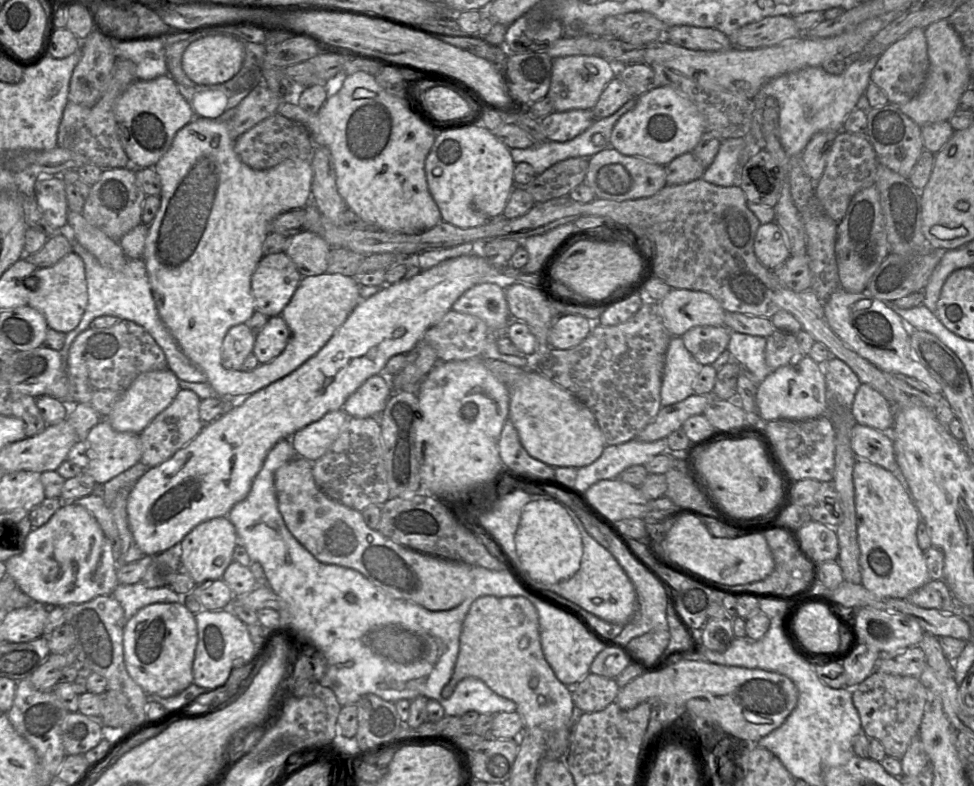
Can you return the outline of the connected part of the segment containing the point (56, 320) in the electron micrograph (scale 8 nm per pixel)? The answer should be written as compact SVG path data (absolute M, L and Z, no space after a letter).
M71 251L70 253L66 254L63 258L61 258L58 262L56 262L55 264L53 264L52 266L43 267L43 268L37 268L36 271L34 273L32 273L32 275L30 275L30 276L27 277L27 279L30 278L31 276L36 277L38 279L38 282L37 282L37 289L31 290L34 293L32 293L32 298L29 299L29 301L28 301L28 306L31 306L32 308L38 310L40 313L43 314L43 316L46 319L47 325L48 325L48 327L50 329L53 329L53 330L56 330L56 331L59 331L59 332L63 332L64 334L67 334L70 331L72 331L73 329L75 329L77 327L77 325L79 324L79 322L80 322L80 320L81 320L81 318L82 318L82 316L84 314L84 311L85 311L85 309L87 307L87 304L88 304L88 290L87 290L87 281L86 281L86 276L85 276L85 265L84 265L84 262L83 262L82 258L77 253L75 253L74 251Z

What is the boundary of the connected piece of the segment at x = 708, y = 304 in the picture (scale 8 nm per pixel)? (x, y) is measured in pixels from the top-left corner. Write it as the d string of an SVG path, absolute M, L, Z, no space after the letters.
M672 289L659 304L664 325L672 337L682 337L697 326L724 326L726 311L708 293Z

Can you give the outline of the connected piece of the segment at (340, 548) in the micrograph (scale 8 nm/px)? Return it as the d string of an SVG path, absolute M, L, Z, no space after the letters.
M296 457L282 465L274 483L286 527L319 562L356 570L386 594L430 611L453 609L470 594L472 566L412 550L369 528L361 511L331 499L318 488L312 462L307 459Z

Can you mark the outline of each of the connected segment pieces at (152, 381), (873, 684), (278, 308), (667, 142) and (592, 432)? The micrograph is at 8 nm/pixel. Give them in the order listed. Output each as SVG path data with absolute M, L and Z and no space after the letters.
M169 368L141 373L115 402L108 417L102 420L107 420L118 432L140 434L172 403L179 390L179 379Z
M874 670L852 689L852 701L858 711L862 731L878 739L886 755L901 760L913 737L918 734L928 695L916 676L887 674Z
M284 251L263 256L251 278L256 311L269 318L280 316L301 279L295 263Z
M659 86L637 98L637 104L614 125L610 143L625 156L640 157L666 166L674 158L692 152L705 132L705 120L686 96L669 86Z
M524 368L524 376L509 389L509 416L528 454L554 468L580 468L596 461L605 448L605 439L592 411L576 396L553 383L534 368Z

